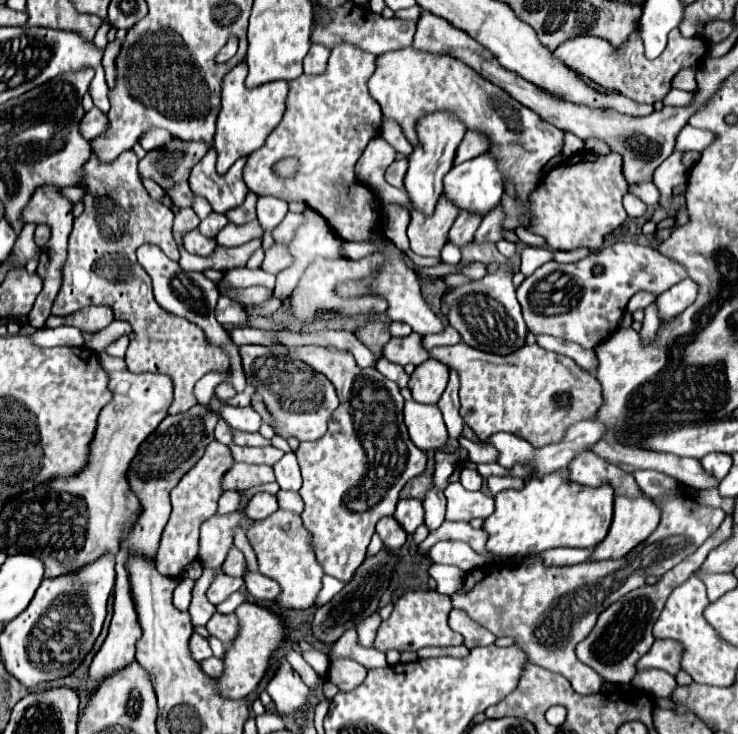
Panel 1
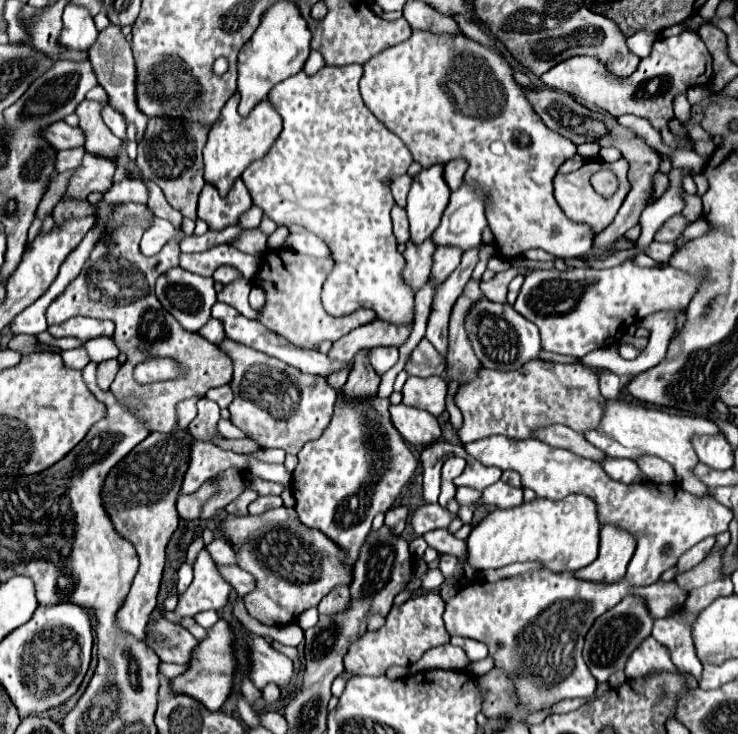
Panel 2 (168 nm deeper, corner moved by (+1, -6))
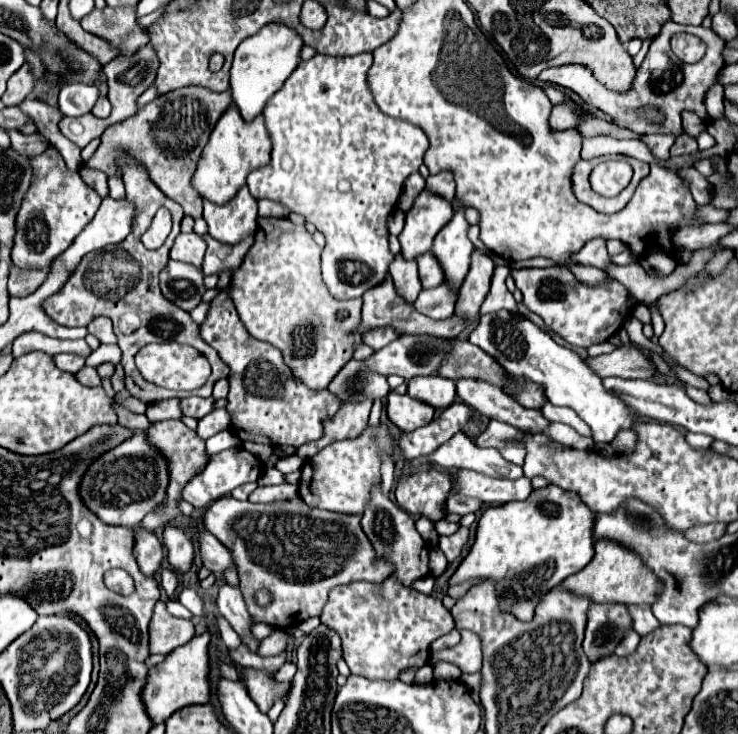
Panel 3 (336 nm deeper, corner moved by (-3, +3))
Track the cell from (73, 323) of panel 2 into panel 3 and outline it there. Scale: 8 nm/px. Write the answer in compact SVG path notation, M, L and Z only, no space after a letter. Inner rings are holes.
M97 317L93 319L89 325L87 325L87 331L91 335L95 335L101 343L117 343L117 337L113 333L113 327L111 327L111 319L109 317Z

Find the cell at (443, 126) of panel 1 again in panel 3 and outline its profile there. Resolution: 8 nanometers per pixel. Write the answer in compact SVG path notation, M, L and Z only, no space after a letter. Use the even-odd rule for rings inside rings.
M423 189L415 199L411 211L407 211L405 229L399 235L401 253L405 259L415 259L427 253L433 245L433 237L447 225L453 217L451 201L433 195L433 191Z

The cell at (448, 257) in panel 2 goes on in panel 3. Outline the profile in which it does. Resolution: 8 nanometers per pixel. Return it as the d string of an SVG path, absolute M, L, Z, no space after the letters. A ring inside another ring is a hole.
M427 251L427 255L417 257L417 263L419 263L419 277L423 283L423 289L437 287L443 283L445 273L441 273L439 259L435 255L431 255L431 251Z

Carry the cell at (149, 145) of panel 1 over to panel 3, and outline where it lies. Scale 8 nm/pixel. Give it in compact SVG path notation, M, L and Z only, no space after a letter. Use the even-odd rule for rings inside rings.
M95 9L81 21L81 27L111 43L115 49L119 49L121 57L133 55L149 41L147 33L137 25L135 9Z

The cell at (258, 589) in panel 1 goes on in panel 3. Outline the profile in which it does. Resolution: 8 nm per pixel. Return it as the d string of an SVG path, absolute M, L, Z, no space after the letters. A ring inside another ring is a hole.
M203 531L203 533L199 533L199 543L201 543L203 565L211 573L225 573L227 569L235 569L231 551L227 547L223 547L223 543L217 541L217 537Z

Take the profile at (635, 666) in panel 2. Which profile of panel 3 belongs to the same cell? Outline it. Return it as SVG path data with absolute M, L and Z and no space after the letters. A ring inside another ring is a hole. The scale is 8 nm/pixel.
M631 605L629 613L633 617L633 629L641 637L645 637L645 635L649 635L649 633L653 633L655 629L661 627L661 623L651 613L651 607L647 607L647 605Z

